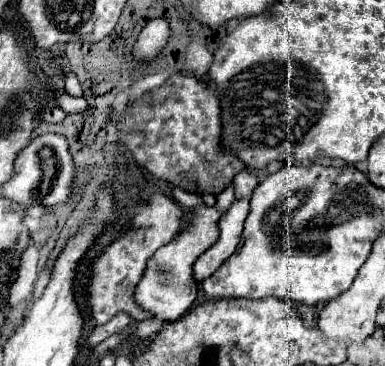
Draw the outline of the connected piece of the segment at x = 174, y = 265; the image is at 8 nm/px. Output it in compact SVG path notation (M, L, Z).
M227 185L225 191L222 191L221 195L217 195L217 207L215 207L217 213L199 213L199 211L207 209L207 205L203 203L203 199L199 195L193 195L189 191L179 191L177 187L171 187L171 189L173 189L173 197L183 207L189 207L197 215L193 215L191 223L181 231L179 239L174 239L167 245L159 247L159 251L155 251L155 255L149 259L149 263L145 267L145 273L143 273L141 281L135 287L135 301L137 301L137 305L143 311L147 311L153 319L161 319L161 321L175 321L175 319L179 319L191 307L191 303L195 301L195 297L197 297L197 283L193 279L193 263L199 259L199 255L203 251L209 249L211 243L217 241L217 235L219 235L217 223L221 219L217 215L223 215L235 199L233 185Z

